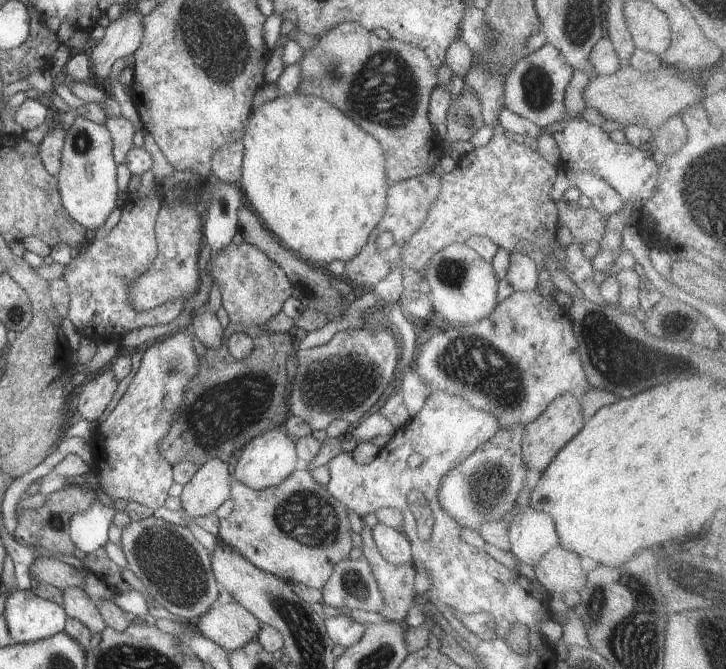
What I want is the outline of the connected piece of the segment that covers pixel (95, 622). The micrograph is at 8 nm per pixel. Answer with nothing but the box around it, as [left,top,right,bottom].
[63,587,107,634]

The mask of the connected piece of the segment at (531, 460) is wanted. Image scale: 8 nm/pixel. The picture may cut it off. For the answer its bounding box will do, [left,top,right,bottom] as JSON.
[521,393,586,472]

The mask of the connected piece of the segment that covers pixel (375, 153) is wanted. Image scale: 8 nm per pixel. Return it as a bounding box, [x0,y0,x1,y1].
[239,93,387,269]

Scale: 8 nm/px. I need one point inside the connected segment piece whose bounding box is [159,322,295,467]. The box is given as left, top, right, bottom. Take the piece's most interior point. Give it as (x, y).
(226, 392)

